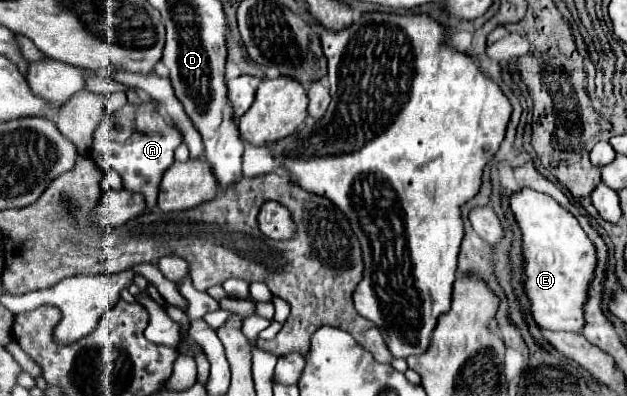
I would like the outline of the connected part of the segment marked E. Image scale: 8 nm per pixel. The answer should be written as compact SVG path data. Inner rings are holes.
M520 189L510 195L510 211L522 231L522 279L520 285L524 295L530 301L530 315L532 319L550 331L580 331L584 325L584 301L586 289L592 279L596 267L596 249L594 243L586 237L582 227L578 225L576 217L560 207L550 195L544 195L534 189Z

